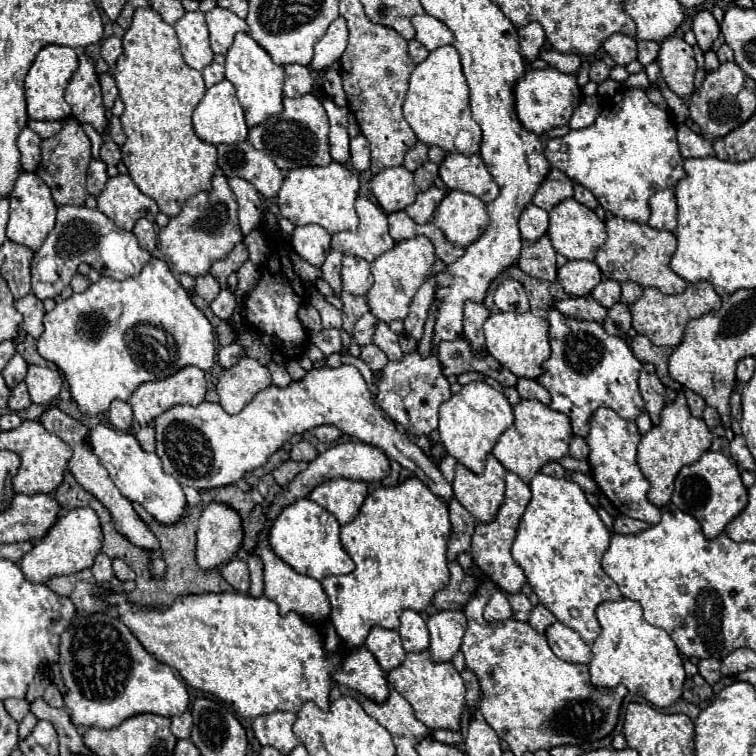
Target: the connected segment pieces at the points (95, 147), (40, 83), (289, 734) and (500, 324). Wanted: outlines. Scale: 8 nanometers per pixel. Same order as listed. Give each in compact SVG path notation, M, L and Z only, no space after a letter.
M82 124L82 127L91 141L91 153L94 159L100 158L100 149L103 145L103 137L91 125Z
M47 45L37 53L37 59L33 61L27 77L25 77L25 99L27 99L27 113L29 119L37 121L57 121L71 115L71 107L65 103L63 93L65 87L77 69L77 53L71 47L63 45Z
M275 711L269 715L261 715L253 721L255 737L261 745L271 745L279 749L283 755L287 755L299 739L293 737L293 713L291 711Z
M495 313L489 315L489 319L483 323L485 331L485 345L487 351L505 365L513 375L537 379L543 375L543 361L549 359L551 347L549 347L549 323L541 317L535 317L533 313Z

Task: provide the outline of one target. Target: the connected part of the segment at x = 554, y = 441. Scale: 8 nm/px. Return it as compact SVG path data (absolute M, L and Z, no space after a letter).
M521 399L515 407L515 423L511 429L507 429L495 443L493 455L499 459L499 463L519 475L525 483L533 479L533 475L549 461L559 461L567 455L569 451L569 441L573 437L571 433L571 419L567 415L549 409L547 405L539 403L537 399Z

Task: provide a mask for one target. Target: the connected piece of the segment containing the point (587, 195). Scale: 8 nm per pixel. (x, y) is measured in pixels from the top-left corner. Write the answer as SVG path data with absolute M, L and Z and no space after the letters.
M575 183L575 195L573 195L573 199L577 199L579 203L583 203L589 209L597 207L597 199L593 197L593 193L589 189L585 189L583 185L579 185L579 183Z

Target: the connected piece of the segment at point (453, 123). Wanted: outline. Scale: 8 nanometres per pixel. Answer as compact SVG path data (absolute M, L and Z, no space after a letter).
M453 45L439 47L415 67L409 79L409 91L403 103L403 115L413 133L425 145L437 145L447 153L479 153L481 127L473 121L469 109L469 87L461 71L459 53Z

